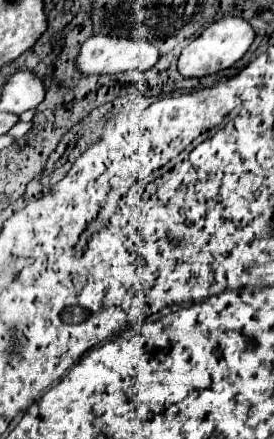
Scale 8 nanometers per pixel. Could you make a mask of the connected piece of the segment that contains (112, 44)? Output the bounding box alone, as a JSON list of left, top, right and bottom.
[75,35,159,75]

